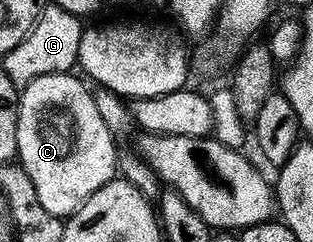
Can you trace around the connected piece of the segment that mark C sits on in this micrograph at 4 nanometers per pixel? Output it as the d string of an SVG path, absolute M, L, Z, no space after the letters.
M73 72L42 74L32 78L18 94L16 157L28 179L32 179L32 187L36 187L36 199L40 199L40 207L59 219L69 218L93 193L100 191L100 187L115 180L120 165L120 152L114 146L115 134L111 133L104 119L100 119L100 111L96 111L94 100L74 101L85 95L87 85L81 76L74 76Z

